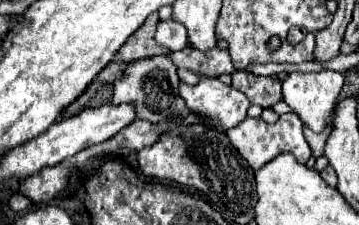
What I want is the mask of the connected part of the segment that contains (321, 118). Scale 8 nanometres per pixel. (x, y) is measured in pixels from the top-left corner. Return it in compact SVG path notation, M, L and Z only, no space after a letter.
M321 70L321 72L311 72L311 74L301 74L301 72L291 72L287 80L283 82L283 100L289 104L289 108L301 118L303 126L315 132L323 132L327 124L331 122L335 102L339 98L339 92L343 88L343 74L333 72L333 70Z

